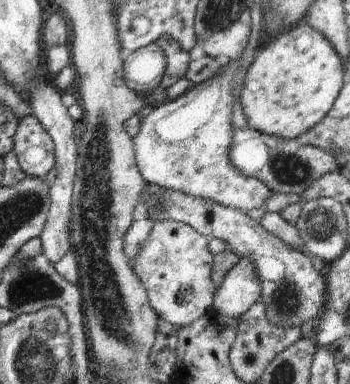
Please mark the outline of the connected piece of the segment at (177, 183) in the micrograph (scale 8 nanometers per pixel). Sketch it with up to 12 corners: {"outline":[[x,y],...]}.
{"outline":[[233,77],[153,105],[132,138],[149,184],[244,212],[273,194],[230,158]]}

